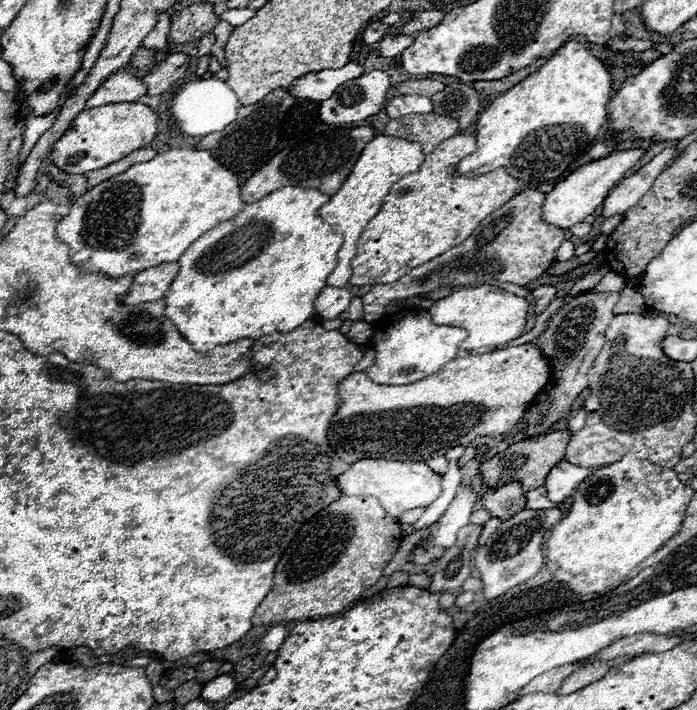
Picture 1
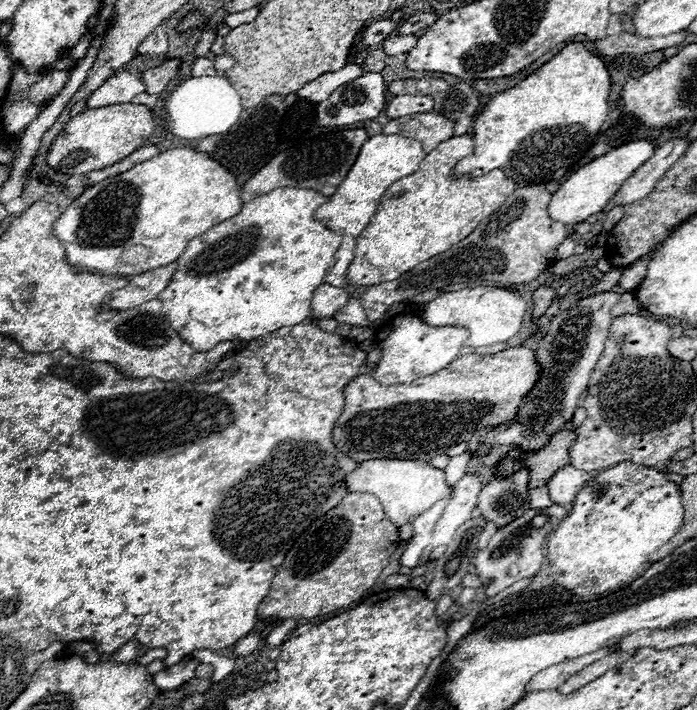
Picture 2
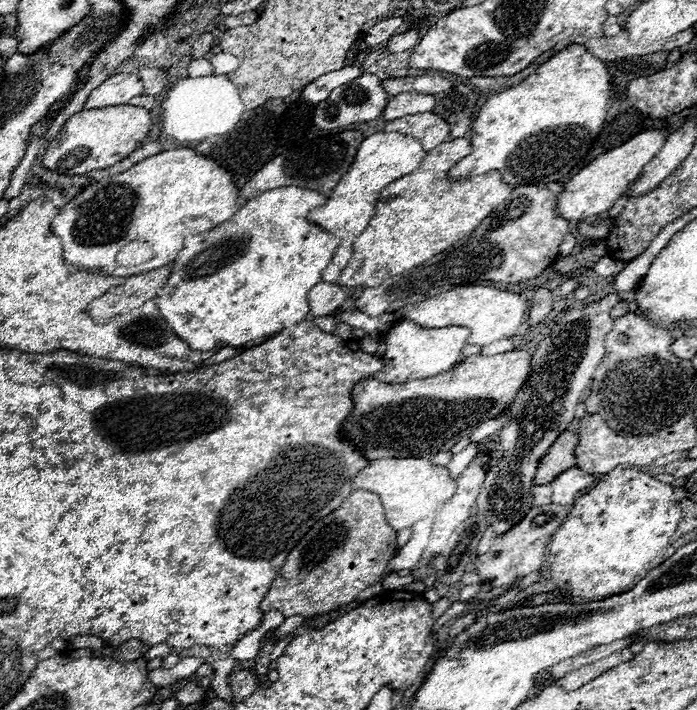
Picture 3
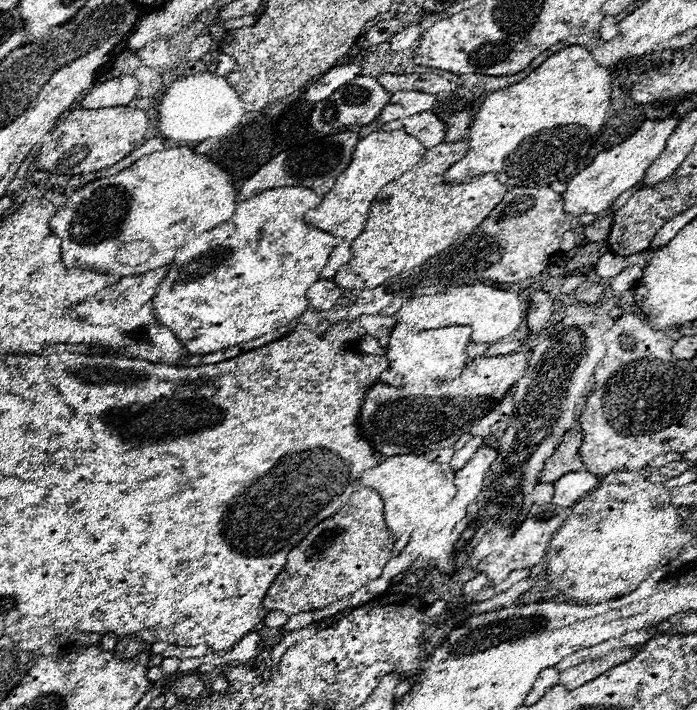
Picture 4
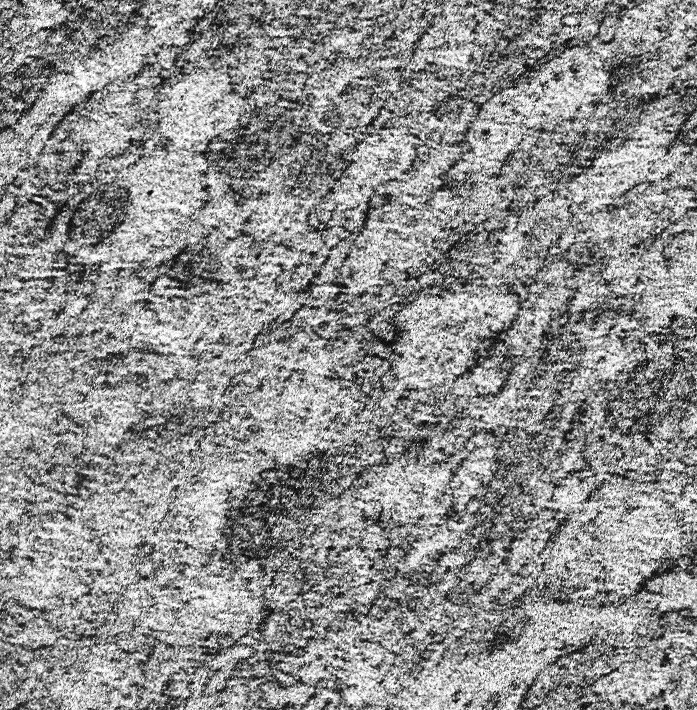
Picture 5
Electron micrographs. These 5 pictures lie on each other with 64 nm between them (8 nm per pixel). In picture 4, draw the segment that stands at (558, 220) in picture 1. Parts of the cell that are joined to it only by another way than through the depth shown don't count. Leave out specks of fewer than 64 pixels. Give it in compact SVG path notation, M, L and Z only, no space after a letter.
M666 118L662 122L644 122L634 136L630 136L626 142L616 144L614 148L600 152L594 162L590 166L586 166L580 174L576 174L576 178L572 178L566 186L566 190L562 192L564 198L564 210L572 216L580 216L580 214L600 214L604 210L610 210L612 202L626 190L638 186L644 178L646 168L662 154L668 136L674 132L676 128L674 118Z

